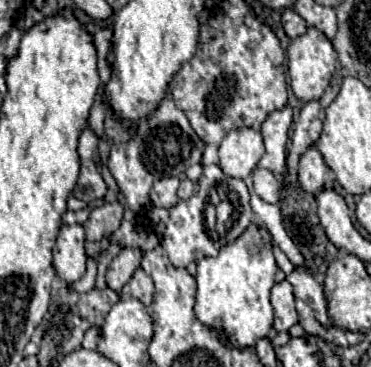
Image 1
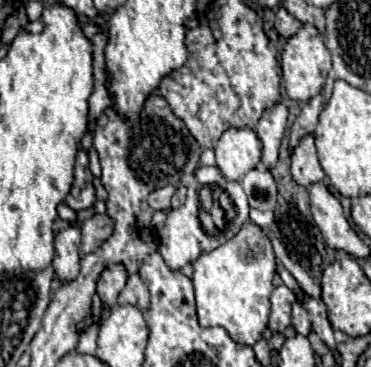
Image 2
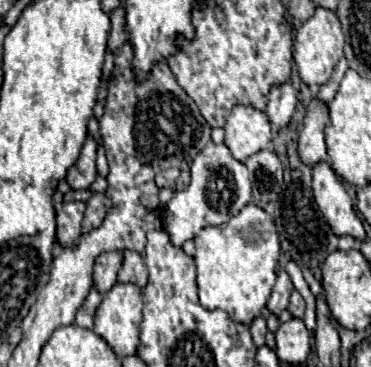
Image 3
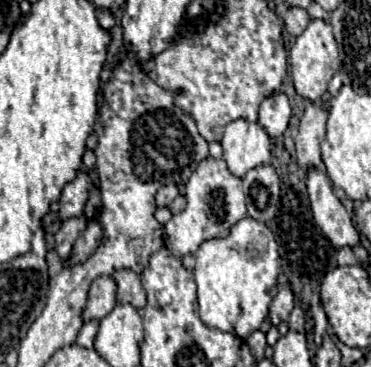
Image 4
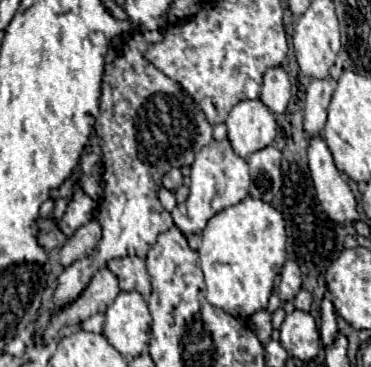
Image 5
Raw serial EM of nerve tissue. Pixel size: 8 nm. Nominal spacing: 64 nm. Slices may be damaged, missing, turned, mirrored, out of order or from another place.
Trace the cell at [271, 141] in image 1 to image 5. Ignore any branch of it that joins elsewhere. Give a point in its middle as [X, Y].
[276, 88]

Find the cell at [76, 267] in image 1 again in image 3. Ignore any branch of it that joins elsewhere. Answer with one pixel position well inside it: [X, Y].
[70, 221]

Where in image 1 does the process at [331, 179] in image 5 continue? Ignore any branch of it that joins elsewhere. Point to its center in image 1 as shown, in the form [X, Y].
[333, 211]

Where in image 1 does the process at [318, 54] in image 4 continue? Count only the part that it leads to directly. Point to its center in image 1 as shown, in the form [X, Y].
[311, 61]

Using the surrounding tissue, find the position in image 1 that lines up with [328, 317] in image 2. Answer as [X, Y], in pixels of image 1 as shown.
[332, 311]

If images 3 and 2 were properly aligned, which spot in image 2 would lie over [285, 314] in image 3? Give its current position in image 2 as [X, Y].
[287, 325]

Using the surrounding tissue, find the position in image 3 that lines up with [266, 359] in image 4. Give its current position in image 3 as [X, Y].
[266, 339]

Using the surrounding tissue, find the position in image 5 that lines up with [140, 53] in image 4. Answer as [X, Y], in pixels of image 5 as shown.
[141, 42]

